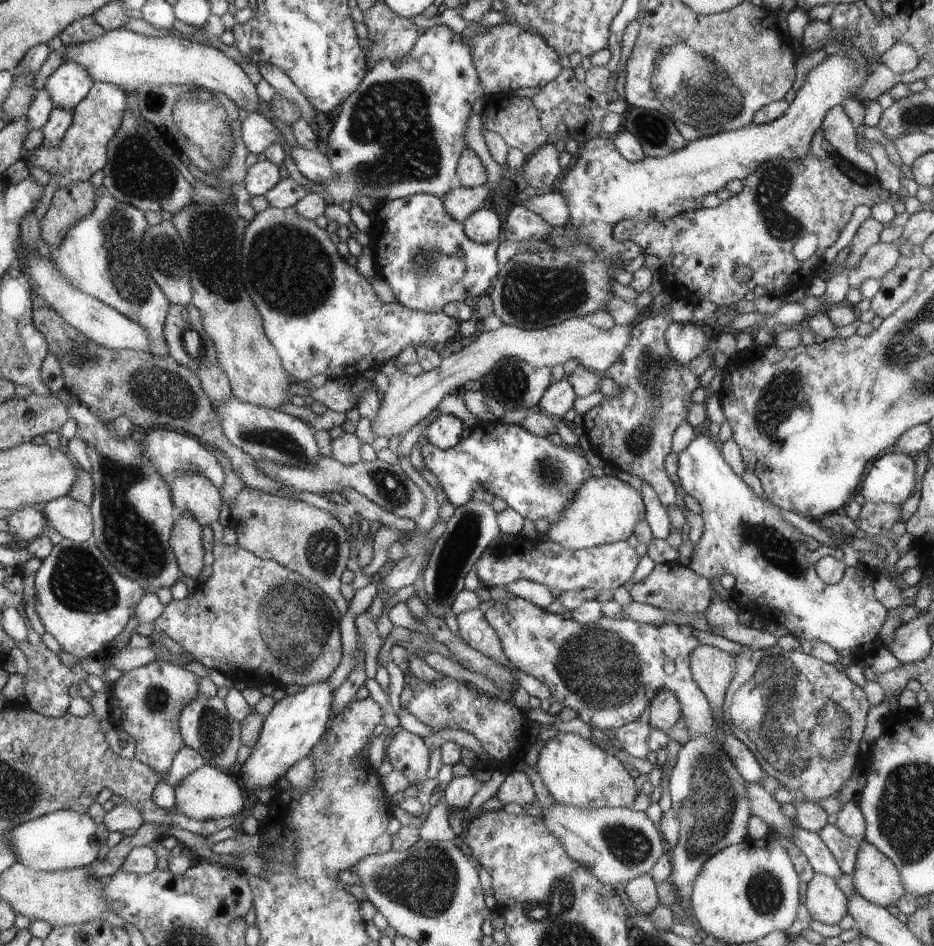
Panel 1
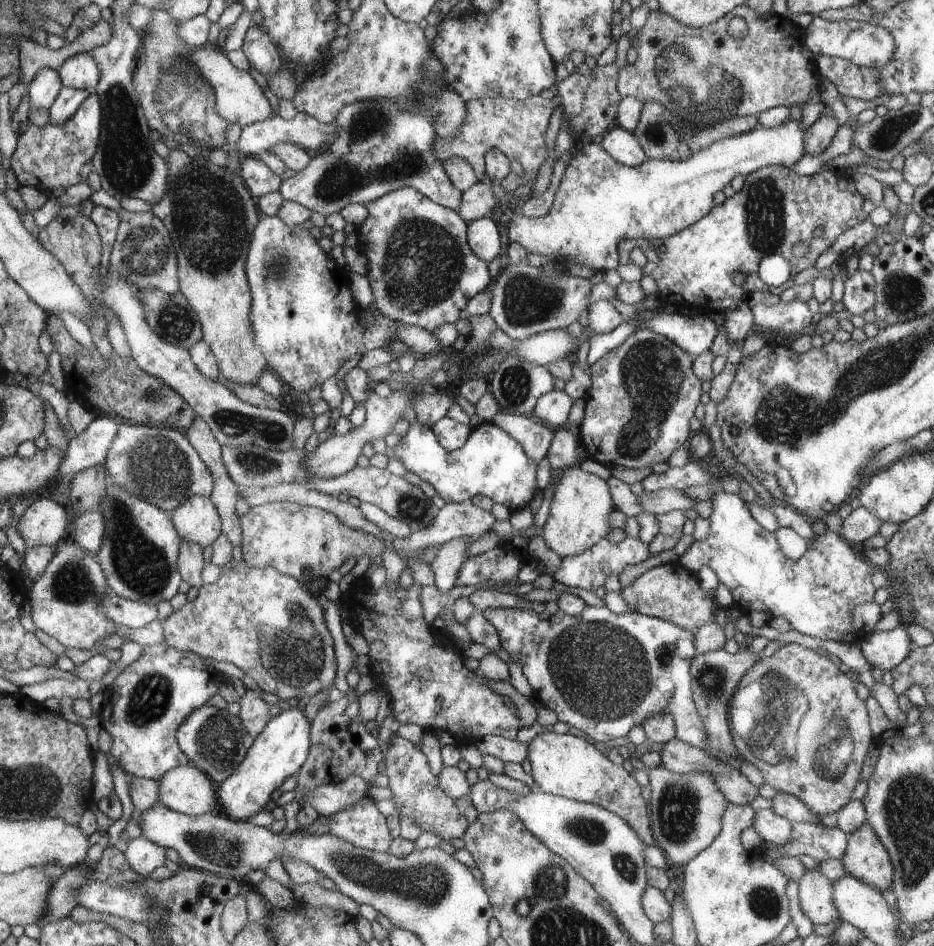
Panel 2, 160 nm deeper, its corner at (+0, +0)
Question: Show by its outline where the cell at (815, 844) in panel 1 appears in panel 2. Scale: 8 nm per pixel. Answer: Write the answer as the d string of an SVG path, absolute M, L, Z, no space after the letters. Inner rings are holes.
M759 809L755 813L752 828L758 832L764 843L789 844L793 823L778 816L772 809Z

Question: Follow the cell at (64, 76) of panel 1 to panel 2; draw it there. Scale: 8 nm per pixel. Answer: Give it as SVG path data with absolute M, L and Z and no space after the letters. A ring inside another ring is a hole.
M91 52L78 53L67 58L57 68L57 71L63 86L80 90L94 90L102 78L102 70Z

